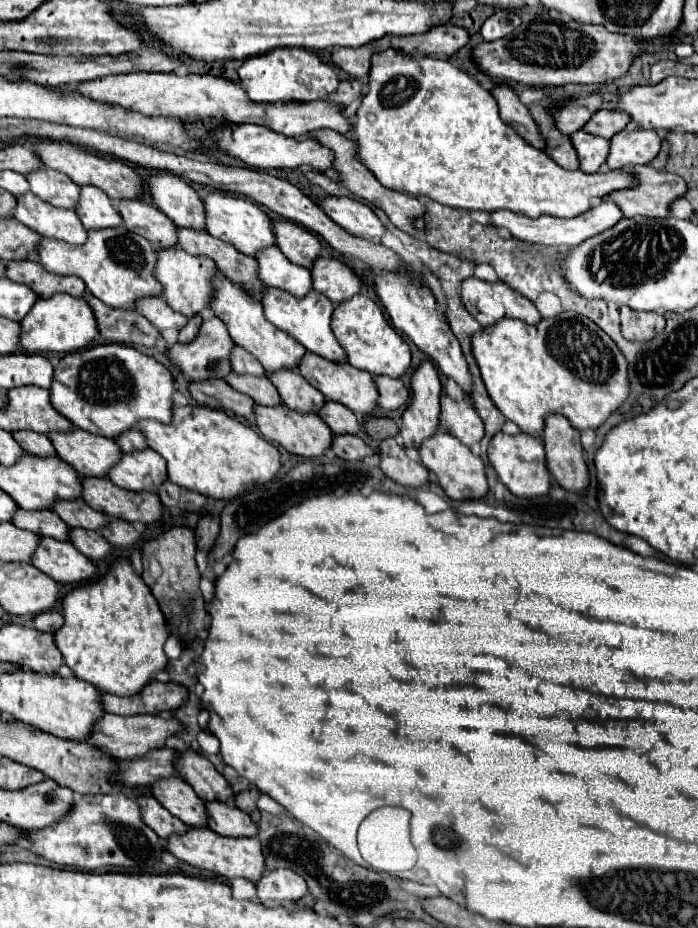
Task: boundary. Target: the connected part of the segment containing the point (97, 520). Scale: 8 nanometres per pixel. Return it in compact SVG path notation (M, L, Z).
M78 499L78 501L58 501L58 503L54 503L52 509L60 515L60 519L68 527L100 531L102 527L106 527L110 523L110 517L90 509L86 505L86 501L82 501L82 499Z

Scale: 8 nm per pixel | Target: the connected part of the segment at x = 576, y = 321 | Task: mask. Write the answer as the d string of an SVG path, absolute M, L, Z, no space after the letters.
M564 311L558 317L542 319L542 325L526 325L506 319L472 337L472 353L478 361L484 385L502 415L514 421L528 435L542 435L550 413L564 415L576 431L598 429L630 395L628 361L614 341L588 317Z

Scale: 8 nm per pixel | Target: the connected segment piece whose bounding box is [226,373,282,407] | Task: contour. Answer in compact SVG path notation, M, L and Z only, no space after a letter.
M230 373L226 381L240 393L246 393L254 399L254 403L264 405L264 407L274 407L282 405L282 399L278 397L278 389L274 389L272 381L268 377L240 377Z

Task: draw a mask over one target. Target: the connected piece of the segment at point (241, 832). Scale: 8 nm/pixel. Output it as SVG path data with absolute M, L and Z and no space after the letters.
M206 803L208 809L208 827L216 831L218 835L226 837L256 837L258 825L250 819L248 813L238 811L236 807L230 807L226 803Z

